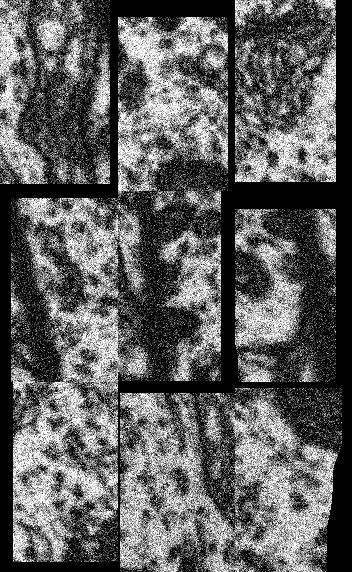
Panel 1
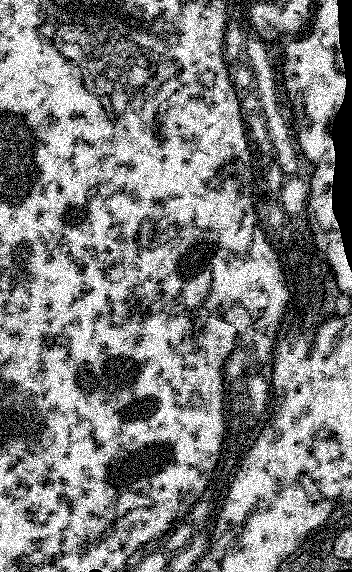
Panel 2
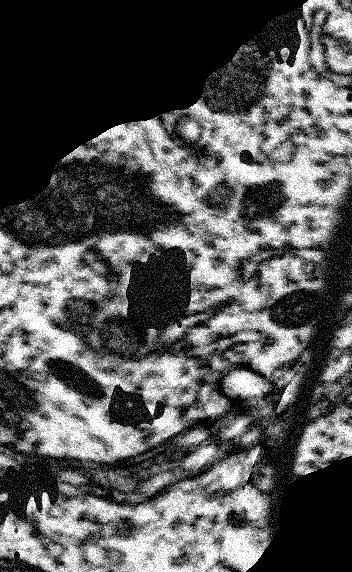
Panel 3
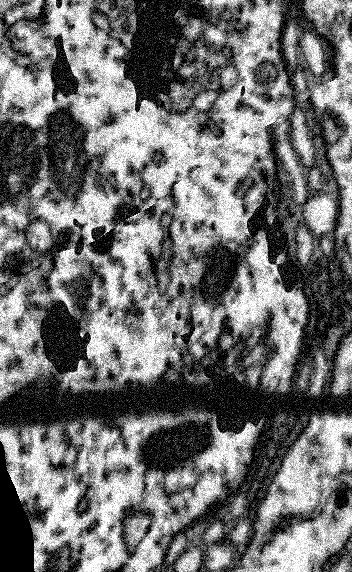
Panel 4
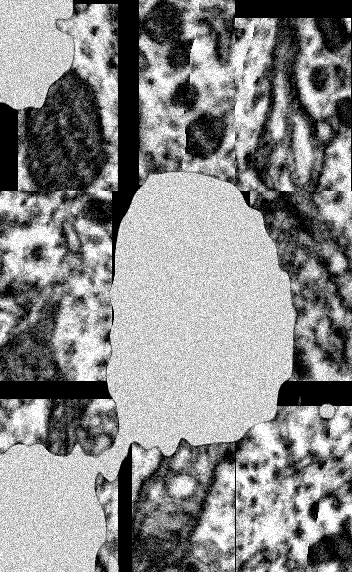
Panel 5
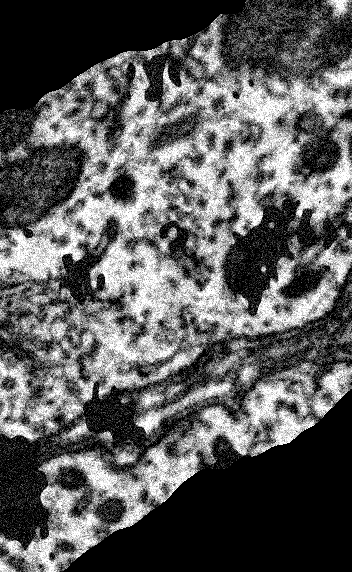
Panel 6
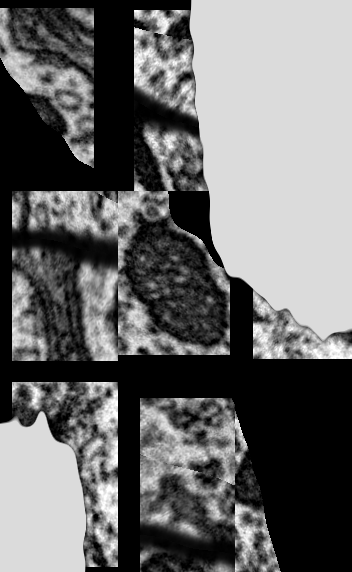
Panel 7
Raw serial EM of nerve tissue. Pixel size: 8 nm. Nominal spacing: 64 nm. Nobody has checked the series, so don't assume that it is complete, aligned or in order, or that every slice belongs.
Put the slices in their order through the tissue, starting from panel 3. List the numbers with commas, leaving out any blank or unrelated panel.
3, 1, 4, 2, 6, 7, 5

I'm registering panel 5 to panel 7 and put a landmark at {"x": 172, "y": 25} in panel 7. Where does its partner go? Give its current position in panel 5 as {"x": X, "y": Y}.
{"x": 99, "y": 197}

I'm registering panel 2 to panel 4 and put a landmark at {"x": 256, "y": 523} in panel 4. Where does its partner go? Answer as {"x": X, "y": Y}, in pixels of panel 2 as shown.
{"x": 212, "y": 528}

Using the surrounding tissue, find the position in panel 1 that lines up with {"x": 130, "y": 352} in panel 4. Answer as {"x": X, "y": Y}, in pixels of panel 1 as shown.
{"x": 113, "y": 342}

